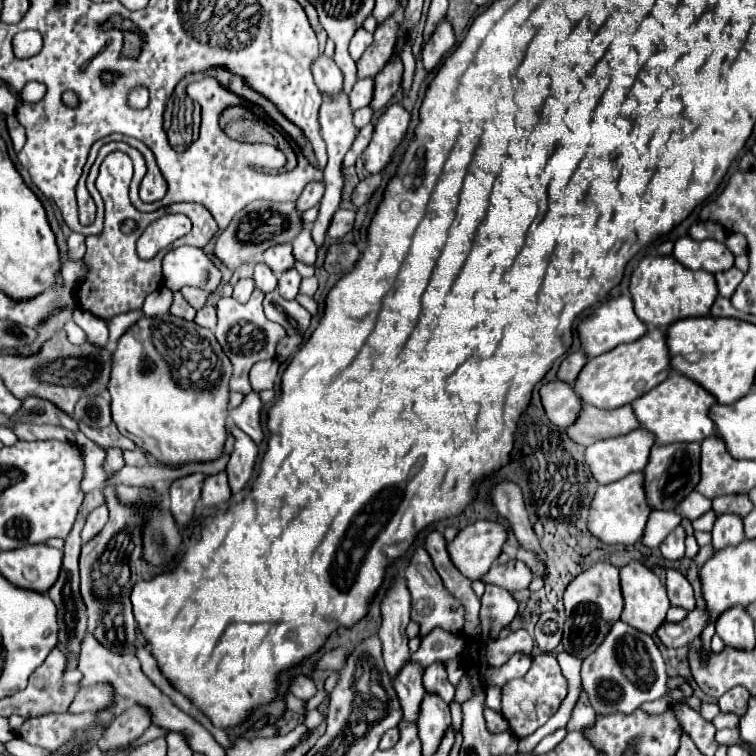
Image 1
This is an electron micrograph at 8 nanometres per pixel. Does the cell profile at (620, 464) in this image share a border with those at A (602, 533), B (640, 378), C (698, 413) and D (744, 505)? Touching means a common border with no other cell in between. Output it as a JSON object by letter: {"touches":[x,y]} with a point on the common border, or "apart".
{"A":{"touches":[620,478]},"B":"apart","C":{"touches":[651,432]},"D":"apart"}

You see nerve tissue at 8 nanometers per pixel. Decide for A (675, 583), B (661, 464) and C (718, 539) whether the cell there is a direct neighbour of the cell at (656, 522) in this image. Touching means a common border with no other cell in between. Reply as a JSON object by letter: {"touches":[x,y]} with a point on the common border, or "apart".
{"A":"apart","B":{"touches":[663,509]},"C":"apart"}

